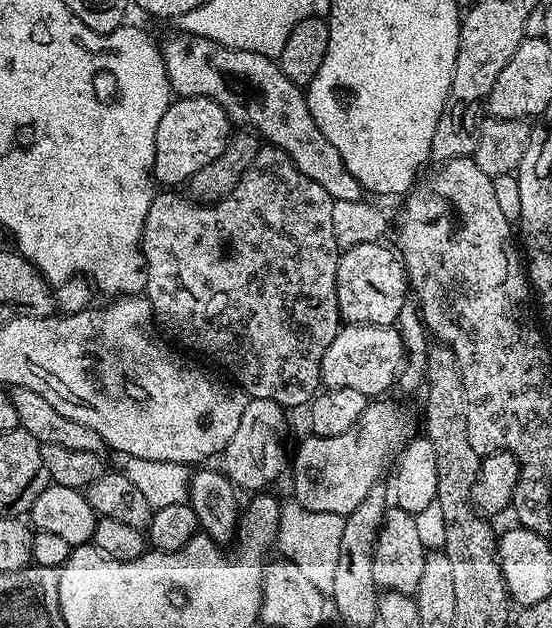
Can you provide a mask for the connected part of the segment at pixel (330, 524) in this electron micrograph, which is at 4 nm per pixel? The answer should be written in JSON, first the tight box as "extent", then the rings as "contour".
{"extent":[278,502,345,597],"contour":[[[284,502],[279,509],[278,554],[297,565],[324,597],[330,596],[337,570],[337,553],[341,553],[341,536],[344,530],[345,518],[342,515],[317,513],[313,509],[305,509],[297,502]]]}

